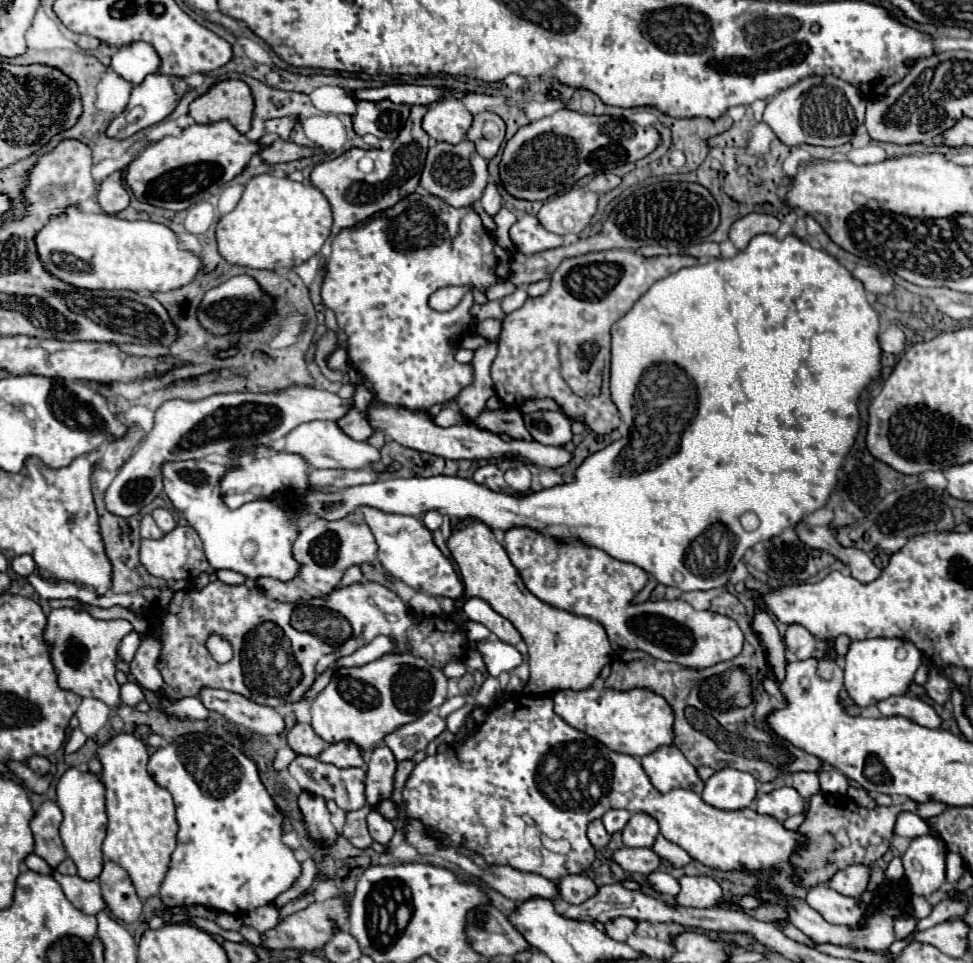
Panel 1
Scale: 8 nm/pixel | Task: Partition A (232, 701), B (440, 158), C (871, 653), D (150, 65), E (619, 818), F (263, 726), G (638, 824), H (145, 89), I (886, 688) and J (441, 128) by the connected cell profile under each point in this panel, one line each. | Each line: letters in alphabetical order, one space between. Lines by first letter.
A F
B
C I
D
E
G
H
J

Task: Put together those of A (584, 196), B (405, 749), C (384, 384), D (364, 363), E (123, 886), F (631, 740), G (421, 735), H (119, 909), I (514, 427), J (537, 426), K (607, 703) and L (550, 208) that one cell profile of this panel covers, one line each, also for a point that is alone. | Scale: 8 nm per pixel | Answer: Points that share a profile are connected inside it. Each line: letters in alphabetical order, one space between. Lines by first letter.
A L
B G
C D
E H
F K
I
J

